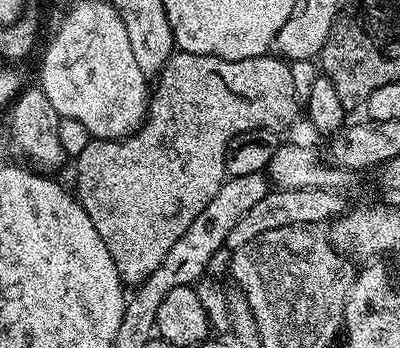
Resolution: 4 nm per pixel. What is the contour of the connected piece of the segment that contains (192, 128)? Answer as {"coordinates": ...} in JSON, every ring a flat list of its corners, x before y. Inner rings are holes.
{"coordinates":[[180,50,174,51,173,55,168,57,164,73,156,77,157,88,155,84,149,97,149,109,145,111,145,120,140,128,133,135,123,136,120,140,86,139,86,144,82,146,81,153,77,156,77,189,75,189,75,195,83,206,83,210,87,210,87,218,91,218,91,222,95,222,95,230,99,230,99,238,103,238,107,250,111,250,111,258,119,270,122,284,126,286,142,284,157,269,159,262,163,262,163,258,167,258,167,250,171,250,171,246,175,246,175,242,179,242,179,238,183,238,187,226,191,226,191,222,195,222,195,218,199,218,203,206,207,206,207,202,211,202,211,198,215,198,215,194,219,194,222,184,227,179,225,150,229,147,230,137,225,136,225,124,230,128,230,133,240,134,273,130,269,128,285,128,288,124,296,122,297,112,299,116,297,80,289,68,292,67,276,56,224,60,218,56,191,54]]}

